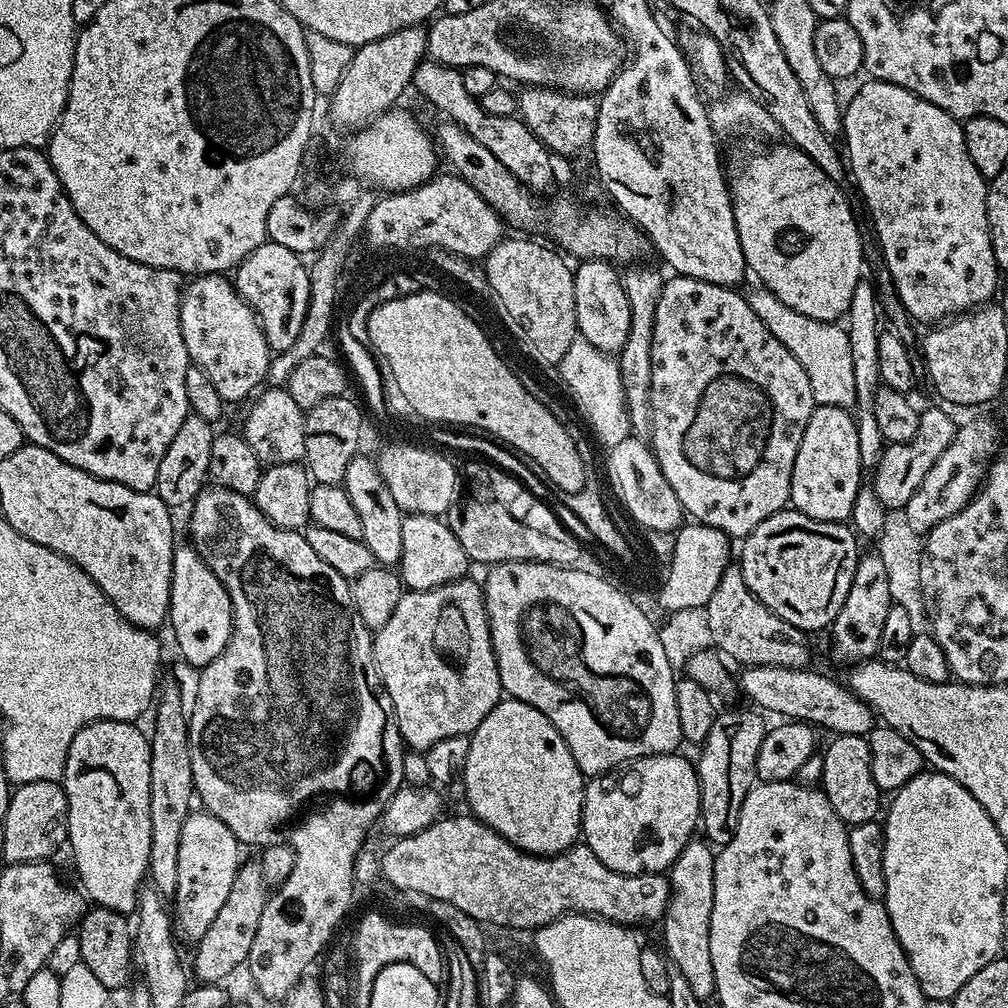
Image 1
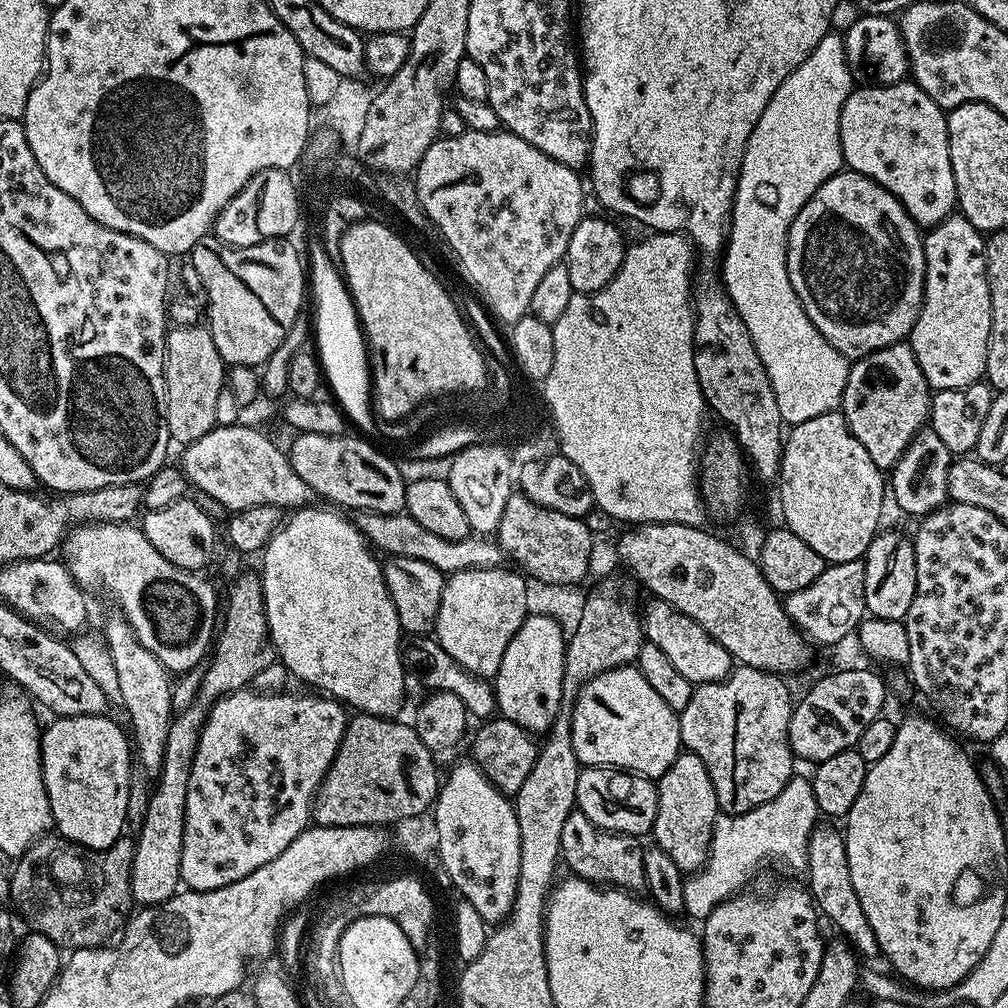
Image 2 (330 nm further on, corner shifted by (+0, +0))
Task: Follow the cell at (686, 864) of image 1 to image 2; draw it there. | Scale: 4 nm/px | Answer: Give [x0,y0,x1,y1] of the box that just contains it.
[650,750,718,873]

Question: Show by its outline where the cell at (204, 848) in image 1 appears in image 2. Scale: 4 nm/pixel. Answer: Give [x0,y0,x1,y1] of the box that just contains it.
[180,691,350,892]

